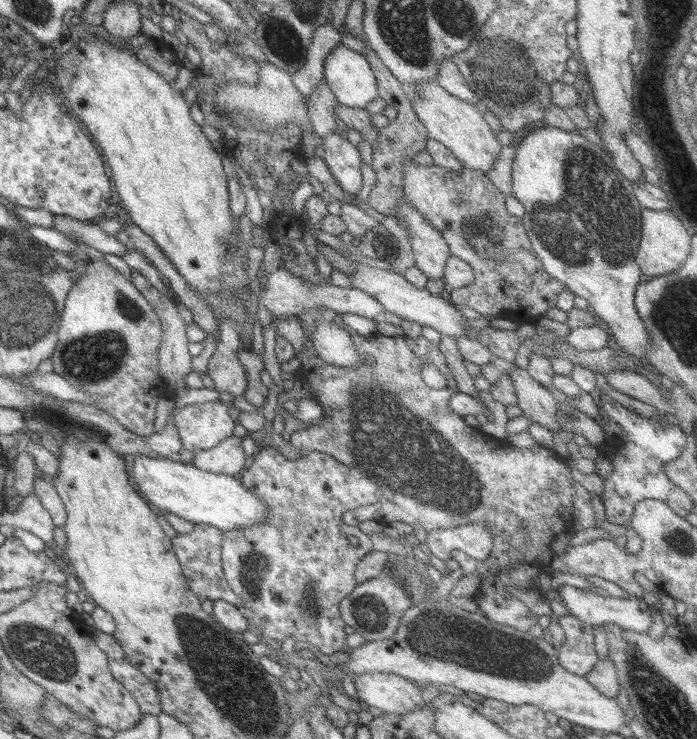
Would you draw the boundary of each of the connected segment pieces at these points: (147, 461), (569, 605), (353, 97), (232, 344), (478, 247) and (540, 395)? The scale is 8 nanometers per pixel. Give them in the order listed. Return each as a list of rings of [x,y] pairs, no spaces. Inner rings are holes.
[[[135,456],[127,458],[127,466],[134,489],[157,513],[173,514],[194,525],[206,524],[221,532],[247,528],[264,520],[263,504],[247,492],[236,476],[203,472],[191,464],[169,461],[163,457]]]
[[[558,584],[556,587],[558,594],[567,609],[567,615],[573,616],[590,627],[601,626],[602,624],[613,623],[620,626],[623,630],[632,630],[633,632],[647,631],[651,624],[651,616],[647,611],[647,605],[638,594],[633,593],[632,598],[622,599],[621,597],[603,597],[593,593],[588,589],[579,590],[571,586]]]
[[[342,44],[322,62],[322,82],[339,105],[365,109],[377,97],[375,78],[366,58]]]
[[[223,332],[223,350],[214,350],[208,359],[206,372],[213,382],[213,389],[227,392],[240,399],[245,390],[246,378],[236,350],[240,348],[240,334]]]
[[[407,159],[402,166],[402,196],[417,212],[441,234],[447,243],[450,255],[466,262],[472,268],[472,282],[460,290],[446,293],[446,299],[455,306],[471,308],[483,317],[500,317],[503,312],[517,312],[519,324],[529,324],[543,317],[549,308],[556,305],[556,296],[565,288],[558,280],[551,278],[533,254],[525,227],[519,217],[510,215],[503,206],[504,194],[490,183],[487,175],[462,166],[458,172],[449,172],[433,164],[423,166]]]
[[[513,367],[511,371],[507,370],[511,379],[517,402],[516,405],[526,416],[530,424],[535,423],[543,426],[548,431],[559,432],[556,412],[559,401],[556,400],[549,390],[535,382],[526,369]]]

